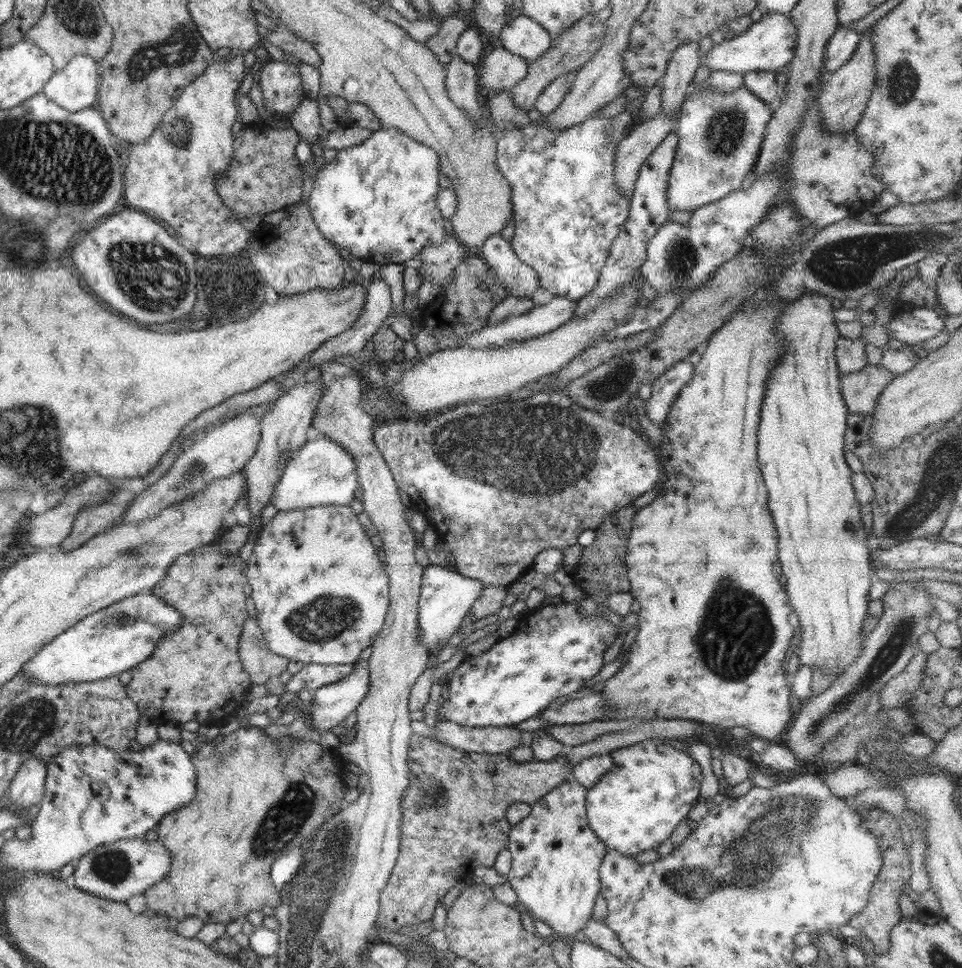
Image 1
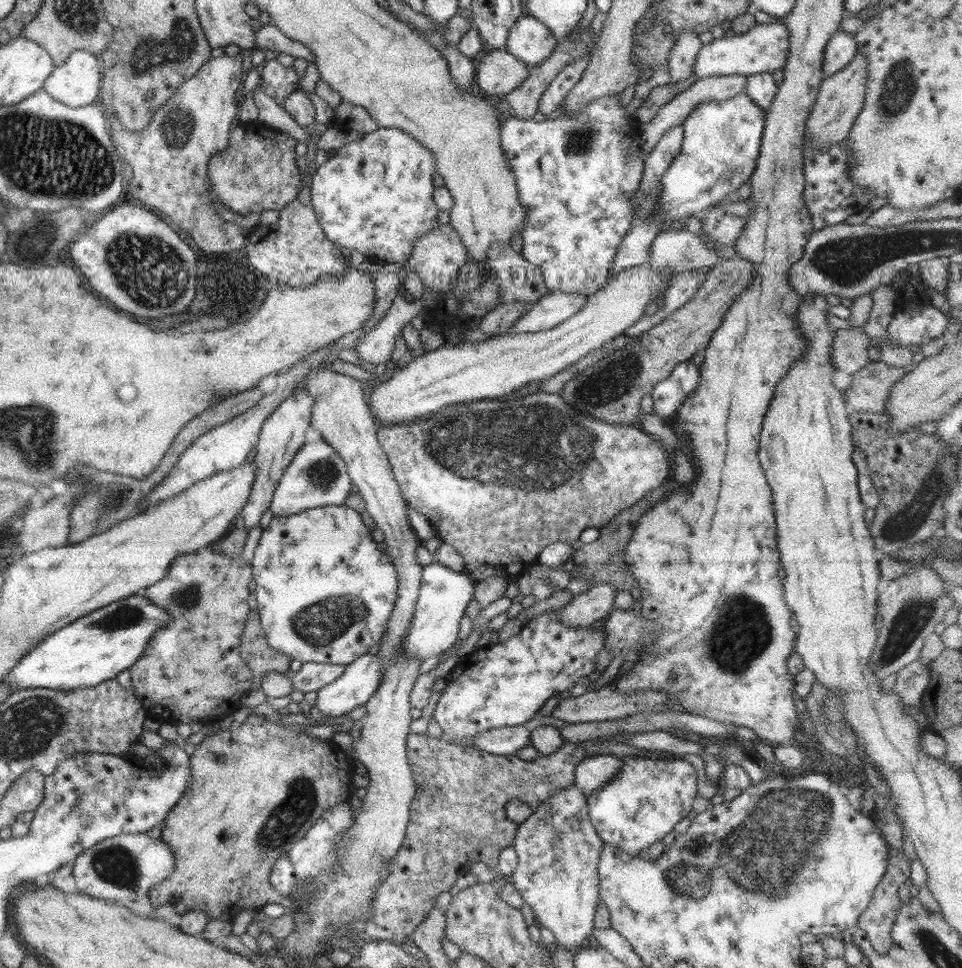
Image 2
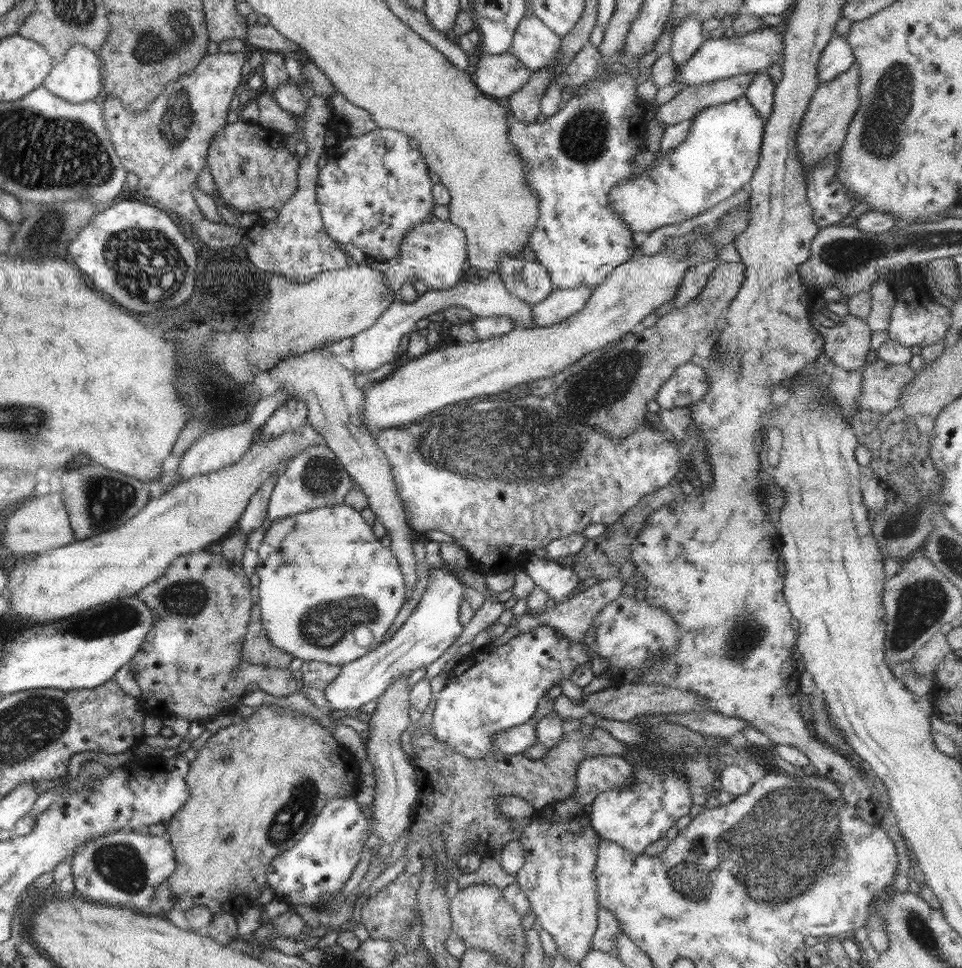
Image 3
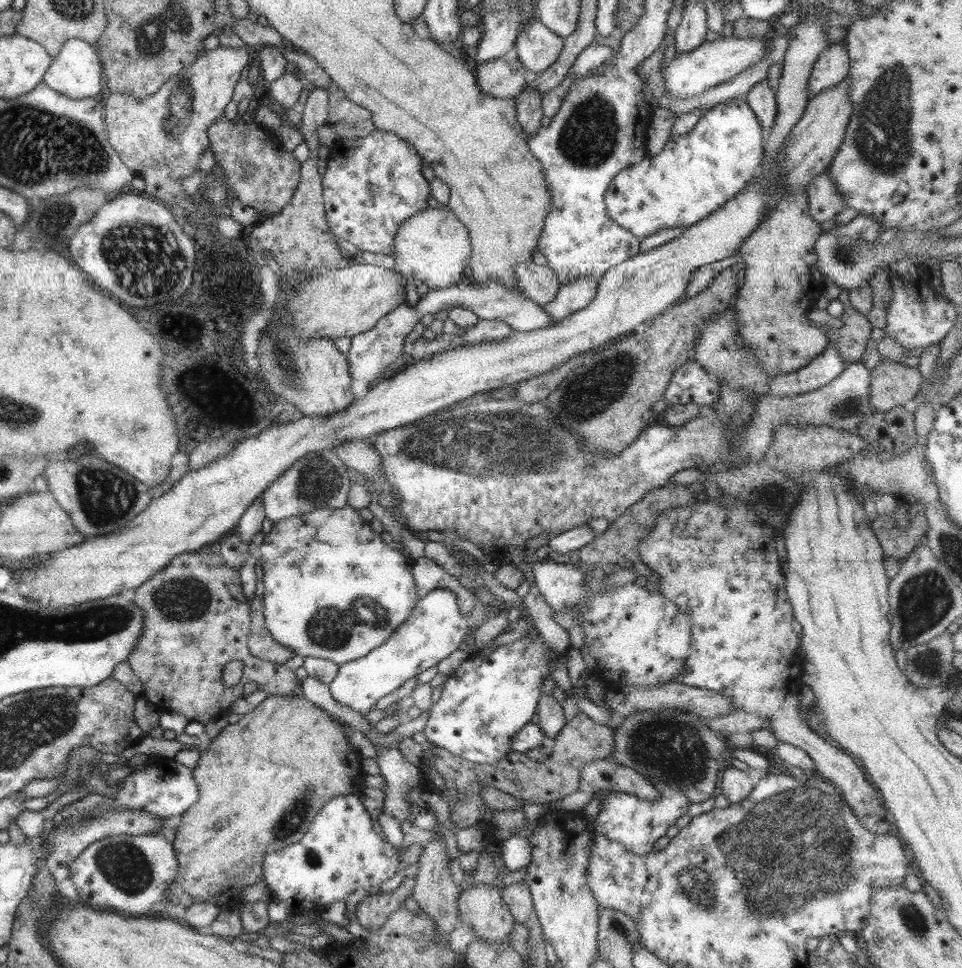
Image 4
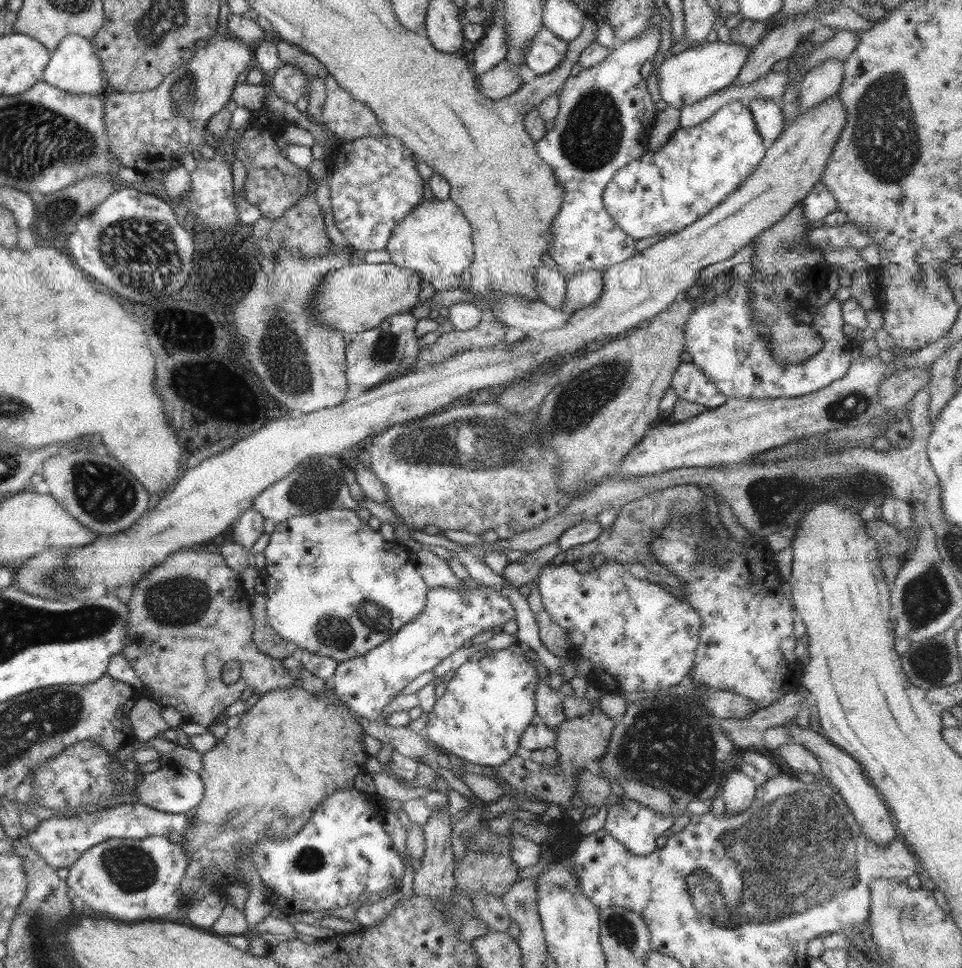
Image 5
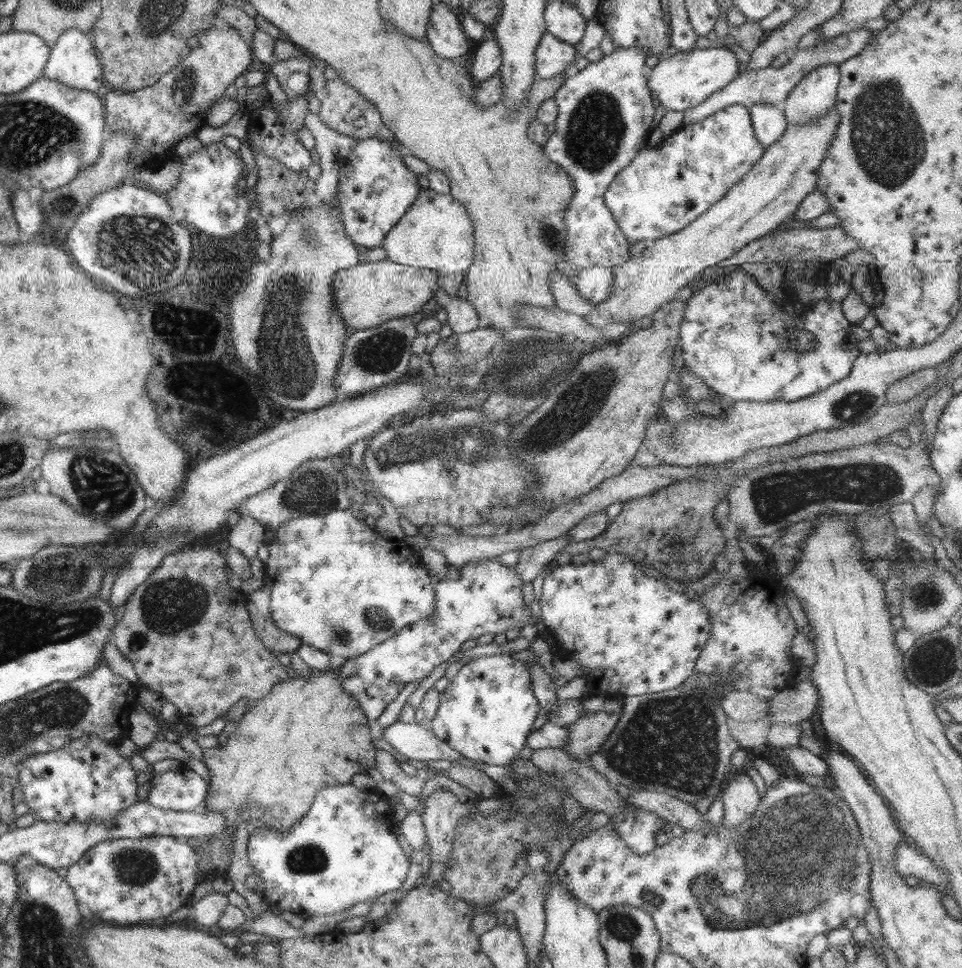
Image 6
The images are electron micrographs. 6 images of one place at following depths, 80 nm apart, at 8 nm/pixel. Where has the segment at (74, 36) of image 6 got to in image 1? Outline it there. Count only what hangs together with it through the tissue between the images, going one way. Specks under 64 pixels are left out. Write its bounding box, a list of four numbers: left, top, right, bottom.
[42,54,99,112]

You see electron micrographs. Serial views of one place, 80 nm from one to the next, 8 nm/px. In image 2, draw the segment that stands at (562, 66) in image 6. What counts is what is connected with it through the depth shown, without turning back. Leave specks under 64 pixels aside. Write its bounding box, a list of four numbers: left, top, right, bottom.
[505,14,558,67]

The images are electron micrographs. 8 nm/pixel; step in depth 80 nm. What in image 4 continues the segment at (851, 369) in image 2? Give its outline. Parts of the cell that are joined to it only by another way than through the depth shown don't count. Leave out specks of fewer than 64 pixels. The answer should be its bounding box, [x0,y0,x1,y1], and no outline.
[833,299,871,364]

